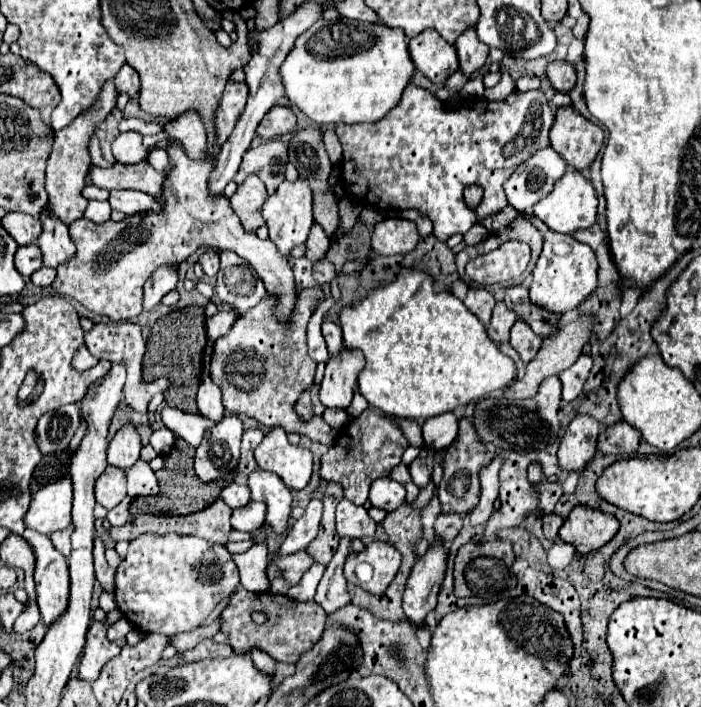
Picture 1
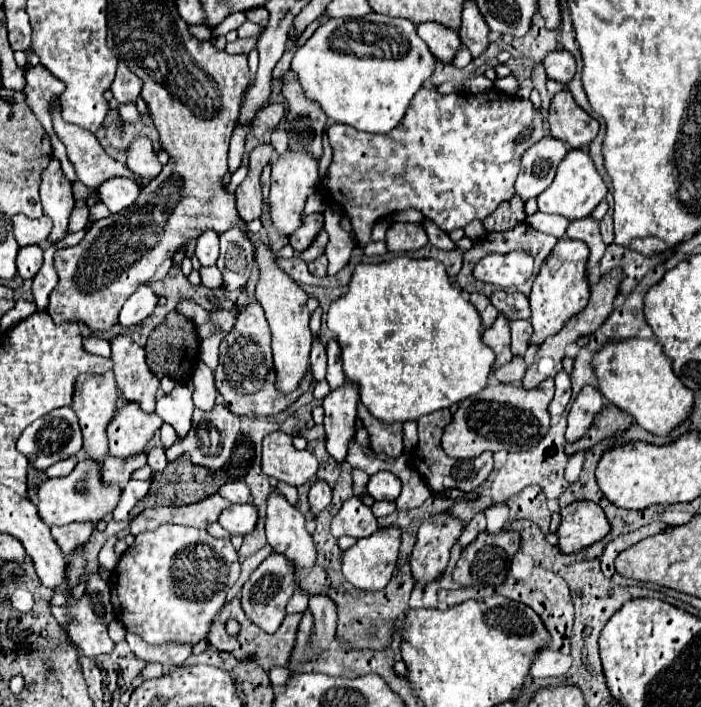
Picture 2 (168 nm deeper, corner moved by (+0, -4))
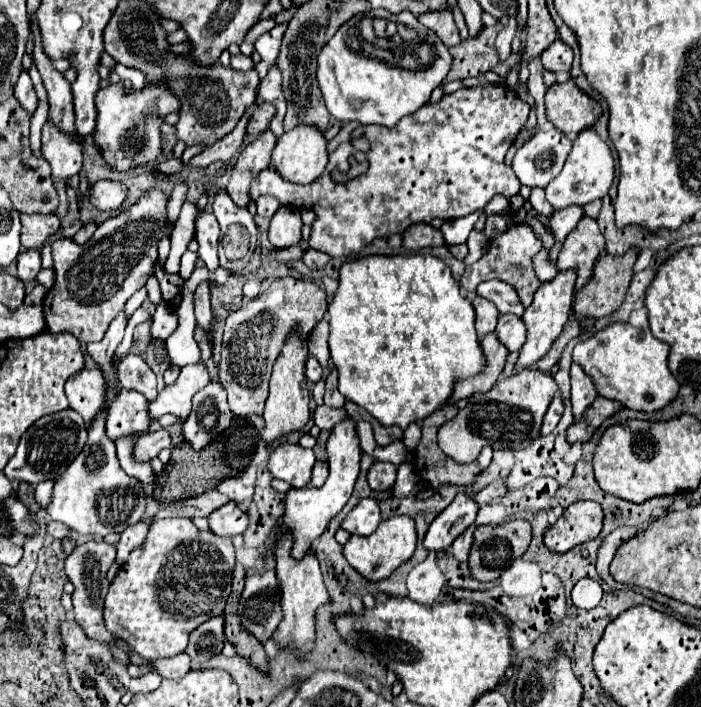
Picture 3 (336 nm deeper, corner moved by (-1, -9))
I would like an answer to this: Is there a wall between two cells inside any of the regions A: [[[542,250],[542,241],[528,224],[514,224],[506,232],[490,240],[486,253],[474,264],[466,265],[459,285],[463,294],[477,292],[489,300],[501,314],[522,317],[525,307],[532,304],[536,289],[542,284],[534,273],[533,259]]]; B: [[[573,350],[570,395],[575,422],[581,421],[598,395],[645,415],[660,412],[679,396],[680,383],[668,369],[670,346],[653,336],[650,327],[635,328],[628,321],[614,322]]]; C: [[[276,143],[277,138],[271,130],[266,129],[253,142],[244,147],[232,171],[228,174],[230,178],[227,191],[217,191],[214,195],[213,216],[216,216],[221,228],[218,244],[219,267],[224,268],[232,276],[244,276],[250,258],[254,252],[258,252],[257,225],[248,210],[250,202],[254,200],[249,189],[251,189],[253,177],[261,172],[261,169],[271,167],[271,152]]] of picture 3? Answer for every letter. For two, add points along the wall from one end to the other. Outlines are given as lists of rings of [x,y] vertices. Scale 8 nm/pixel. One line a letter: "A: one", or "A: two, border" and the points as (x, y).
A: two, border (476, 290), (476, 287), (482, 281), (500, 279), (505, 281), (517, 293), (524, 307)
B: two, border (573, 363), (577, 363), (592, 380), (598, 394)
C: two, border (227, 191), (226, 193), (239, 207), (247, 209)

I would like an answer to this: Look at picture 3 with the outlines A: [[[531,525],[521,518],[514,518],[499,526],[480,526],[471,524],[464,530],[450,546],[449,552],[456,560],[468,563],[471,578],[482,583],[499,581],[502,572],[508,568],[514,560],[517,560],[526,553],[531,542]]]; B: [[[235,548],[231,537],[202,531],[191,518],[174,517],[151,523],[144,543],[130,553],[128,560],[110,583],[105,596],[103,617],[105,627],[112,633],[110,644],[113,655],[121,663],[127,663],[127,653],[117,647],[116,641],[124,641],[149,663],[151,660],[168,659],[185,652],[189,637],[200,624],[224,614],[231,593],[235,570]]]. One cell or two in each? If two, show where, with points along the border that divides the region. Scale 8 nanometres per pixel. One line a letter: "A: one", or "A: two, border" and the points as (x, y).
A: two, border (478, 525), (473, 532), (467, 561)
B: one

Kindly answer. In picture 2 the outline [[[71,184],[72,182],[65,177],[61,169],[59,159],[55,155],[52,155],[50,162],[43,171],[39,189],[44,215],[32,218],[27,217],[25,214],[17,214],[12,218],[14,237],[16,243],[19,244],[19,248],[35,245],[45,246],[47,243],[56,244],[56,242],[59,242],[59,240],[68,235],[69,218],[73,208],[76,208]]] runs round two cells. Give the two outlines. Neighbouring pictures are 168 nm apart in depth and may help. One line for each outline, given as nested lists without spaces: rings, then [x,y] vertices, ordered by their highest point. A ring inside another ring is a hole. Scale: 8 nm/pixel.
[[[52,155],[43,171],[39,189],[44,215],[50,217],[53,222],[49,244],[56,244],[68,235],[69,218],[73,208],[76,208],[71,184],[61,169],[59,159]]]
[[[17,214],[12,218],[14,237],[19,248],[27,246],[45,246],[52,231],[53,222],[47,215],[38,218]]]

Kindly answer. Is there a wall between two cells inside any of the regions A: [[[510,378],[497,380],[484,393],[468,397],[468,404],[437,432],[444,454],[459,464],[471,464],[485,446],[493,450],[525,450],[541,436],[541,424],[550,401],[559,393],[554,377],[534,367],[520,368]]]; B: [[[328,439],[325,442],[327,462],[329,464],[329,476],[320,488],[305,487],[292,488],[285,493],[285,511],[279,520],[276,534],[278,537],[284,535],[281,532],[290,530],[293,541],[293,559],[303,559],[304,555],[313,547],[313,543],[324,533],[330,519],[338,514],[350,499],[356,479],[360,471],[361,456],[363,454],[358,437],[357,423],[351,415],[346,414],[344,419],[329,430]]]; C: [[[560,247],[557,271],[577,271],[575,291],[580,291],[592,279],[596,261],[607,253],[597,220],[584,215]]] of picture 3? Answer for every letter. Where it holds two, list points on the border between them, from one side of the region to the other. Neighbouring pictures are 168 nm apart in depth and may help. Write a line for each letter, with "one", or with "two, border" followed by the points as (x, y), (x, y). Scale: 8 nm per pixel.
A: one
B: one
C: one

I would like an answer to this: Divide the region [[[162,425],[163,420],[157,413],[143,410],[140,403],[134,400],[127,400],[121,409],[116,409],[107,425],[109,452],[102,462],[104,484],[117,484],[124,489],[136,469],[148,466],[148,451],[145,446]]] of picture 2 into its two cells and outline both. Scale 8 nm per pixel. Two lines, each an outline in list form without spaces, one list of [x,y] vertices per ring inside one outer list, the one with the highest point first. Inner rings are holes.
[[[127,400],[121,409],[116,409],[107,425],[108,454],[126,458],[144,451],[162,425],[157,413],[145,411],[139,402]]]
[[[148,451],[136,452],[126,458],[107,454],[102,462],[102,478],[104,484],[117,484],[125,488],[132,479],[131,475],[136,469],[148,466]]]

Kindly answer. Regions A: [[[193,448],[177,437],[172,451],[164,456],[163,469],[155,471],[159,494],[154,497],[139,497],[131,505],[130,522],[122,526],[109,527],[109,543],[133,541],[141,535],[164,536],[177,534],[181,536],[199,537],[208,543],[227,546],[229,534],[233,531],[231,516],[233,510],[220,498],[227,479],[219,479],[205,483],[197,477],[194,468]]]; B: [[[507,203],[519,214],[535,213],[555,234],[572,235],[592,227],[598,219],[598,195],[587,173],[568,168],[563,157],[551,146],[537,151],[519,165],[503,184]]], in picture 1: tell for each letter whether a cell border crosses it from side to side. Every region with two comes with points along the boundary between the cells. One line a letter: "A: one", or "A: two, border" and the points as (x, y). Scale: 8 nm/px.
A: two, border (219, 498), (203, 510), (190, 514), (140, 513), (133, 517)
B: two, border (568, 168), (552, 186), (550, 193), (543, 197), (531, 209), (532, 211)

